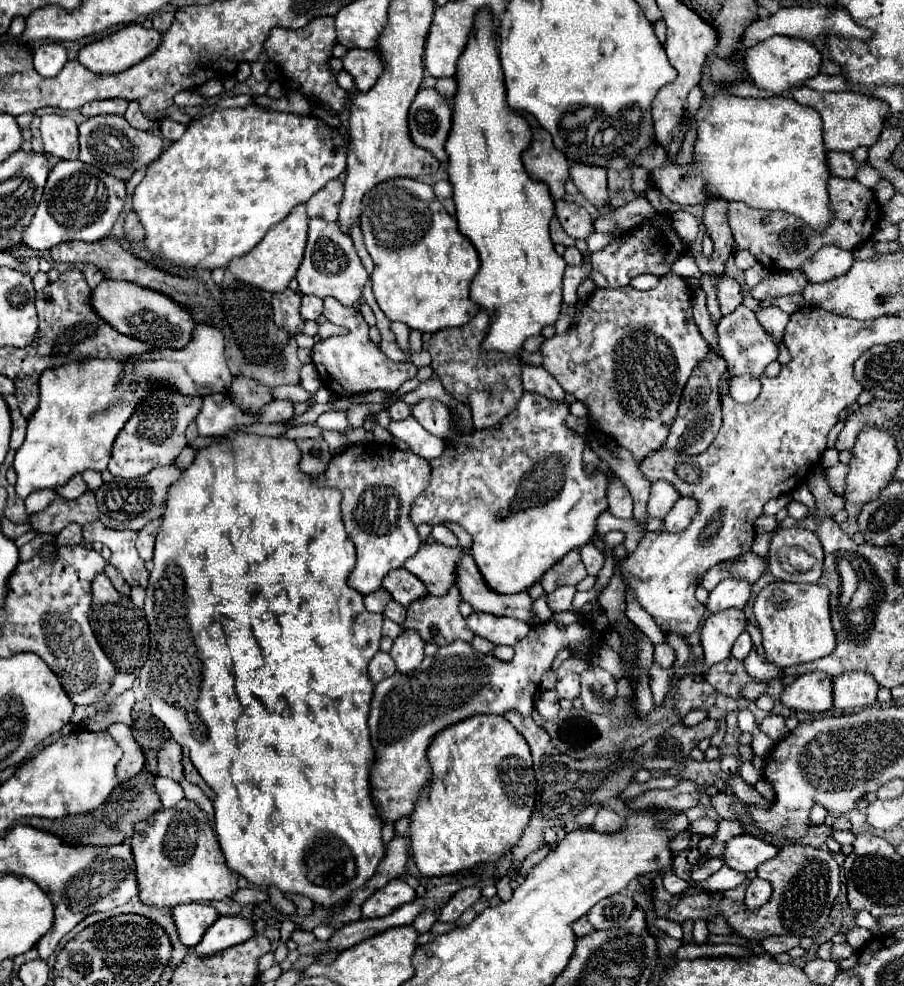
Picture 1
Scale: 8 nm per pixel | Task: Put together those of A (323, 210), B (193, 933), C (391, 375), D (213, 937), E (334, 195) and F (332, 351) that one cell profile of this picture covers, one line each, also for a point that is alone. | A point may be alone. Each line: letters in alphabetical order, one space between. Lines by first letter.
A E
B
C F
D

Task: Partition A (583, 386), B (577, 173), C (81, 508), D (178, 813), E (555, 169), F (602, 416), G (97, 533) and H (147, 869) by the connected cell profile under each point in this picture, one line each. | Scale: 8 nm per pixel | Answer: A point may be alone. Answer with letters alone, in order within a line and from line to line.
A F
B
C
D H
E
G

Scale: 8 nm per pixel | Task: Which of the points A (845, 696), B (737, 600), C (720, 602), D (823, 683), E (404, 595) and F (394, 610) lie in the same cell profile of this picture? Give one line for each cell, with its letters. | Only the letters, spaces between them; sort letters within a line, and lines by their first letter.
A
B C
D
E
F

